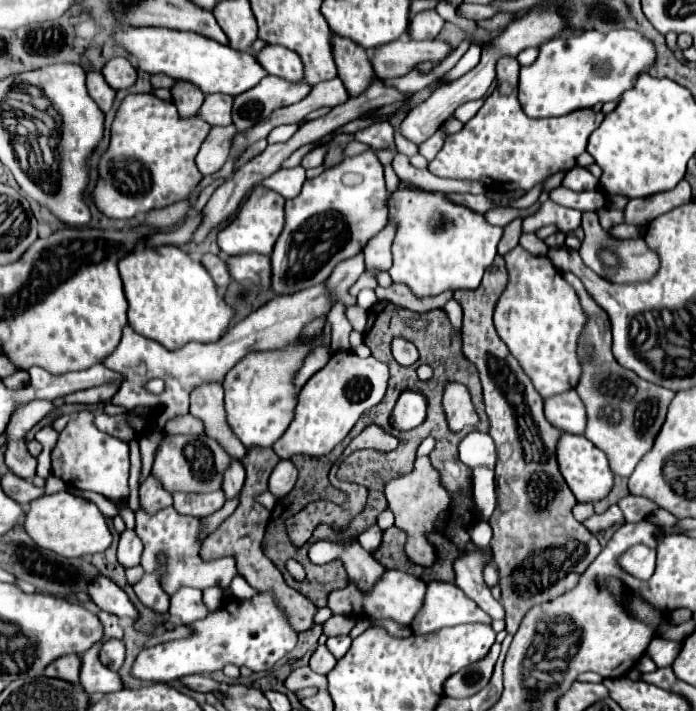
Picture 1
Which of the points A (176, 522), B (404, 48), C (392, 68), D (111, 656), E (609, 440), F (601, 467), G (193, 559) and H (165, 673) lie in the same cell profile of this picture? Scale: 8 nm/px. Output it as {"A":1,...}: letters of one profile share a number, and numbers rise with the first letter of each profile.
{"A":1,"B":2,"C":2,"D":3,"E":4,"F":5,"G":1,"H":6}

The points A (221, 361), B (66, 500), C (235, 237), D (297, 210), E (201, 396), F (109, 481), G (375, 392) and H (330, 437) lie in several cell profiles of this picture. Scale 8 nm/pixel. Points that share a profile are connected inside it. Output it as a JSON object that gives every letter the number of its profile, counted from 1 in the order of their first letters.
{"A":1,"B":2,"C":3,"D":4,"E":5,"F":6,"G":7,"H":7}

